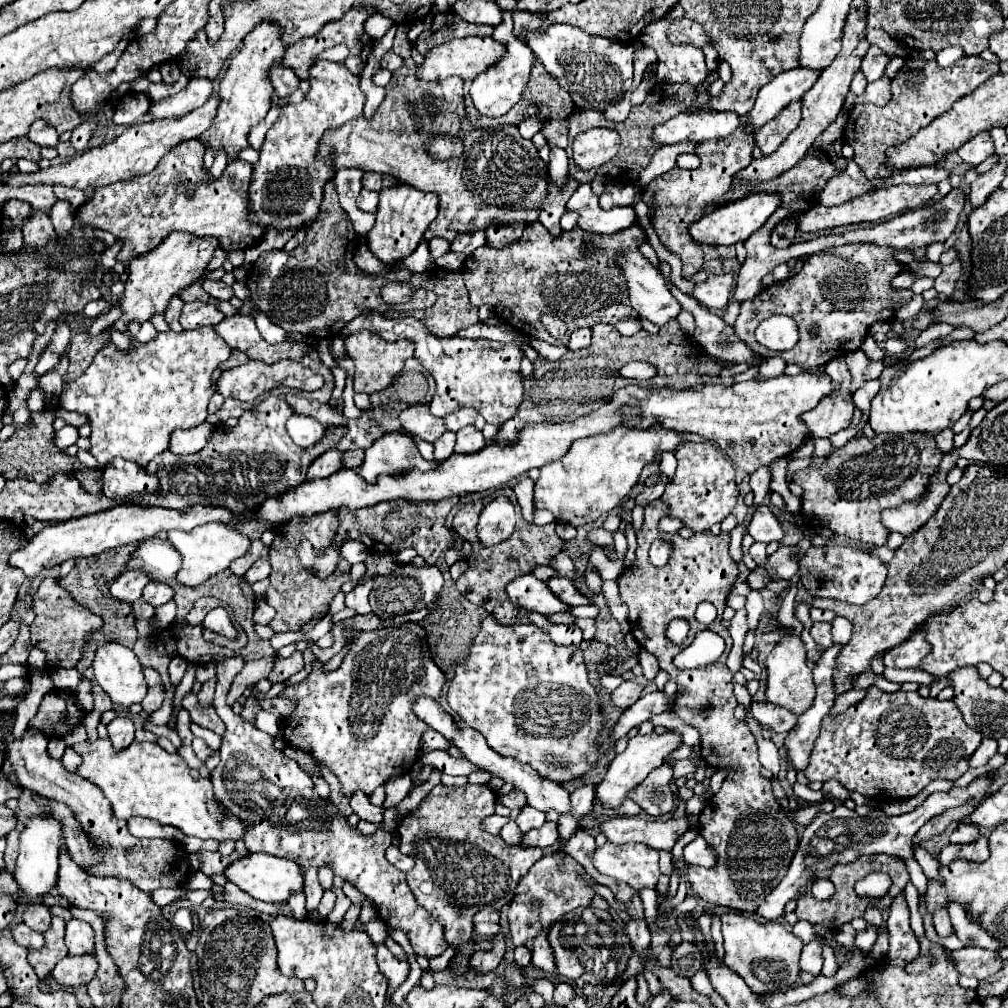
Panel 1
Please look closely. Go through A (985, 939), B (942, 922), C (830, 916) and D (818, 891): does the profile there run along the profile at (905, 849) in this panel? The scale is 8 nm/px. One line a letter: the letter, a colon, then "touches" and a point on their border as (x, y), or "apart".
A: touches (959, 939)
B: touches (937, 932)
C: touches (875, 854)
D: touches (815, 876)

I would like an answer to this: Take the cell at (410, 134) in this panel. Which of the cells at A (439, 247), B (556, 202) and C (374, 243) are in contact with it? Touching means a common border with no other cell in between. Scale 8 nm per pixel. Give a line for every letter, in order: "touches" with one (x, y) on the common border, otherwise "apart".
A: touches (442, 237)
B: touches (544, 200)
C: touches (425, 192)

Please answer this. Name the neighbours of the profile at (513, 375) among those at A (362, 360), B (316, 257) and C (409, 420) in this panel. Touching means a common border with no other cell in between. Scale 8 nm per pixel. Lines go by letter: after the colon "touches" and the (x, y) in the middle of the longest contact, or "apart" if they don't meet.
A: touches (383, 338)
B: touches (360, 314)
C: touches (433, 414)

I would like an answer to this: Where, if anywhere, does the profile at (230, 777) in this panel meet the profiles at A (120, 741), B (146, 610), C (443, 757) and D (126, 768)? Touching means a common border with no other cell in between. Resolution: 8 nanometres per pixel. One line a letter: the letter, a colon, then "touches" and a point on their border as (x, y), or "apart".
A: apart
B: apart
C: apart
D: touches (243, 822)

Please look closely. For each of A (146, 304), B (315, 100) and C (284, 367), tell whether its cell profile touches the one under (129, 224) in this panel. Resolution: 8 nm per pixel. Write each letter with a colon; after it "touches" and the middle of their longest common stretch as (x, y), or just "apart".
A: touches (183, 232)
B: touches (248, 202)
C: apart

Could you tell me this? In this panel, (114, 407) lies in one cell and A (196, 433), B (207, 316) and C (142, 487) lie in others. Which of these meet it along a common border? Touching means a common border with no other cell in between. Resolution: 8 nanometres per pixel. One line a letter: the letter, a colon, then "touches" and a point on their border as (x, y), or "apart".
A: touches (184, 429)
B: touches (199, 327)
C: touches (125, 460)

